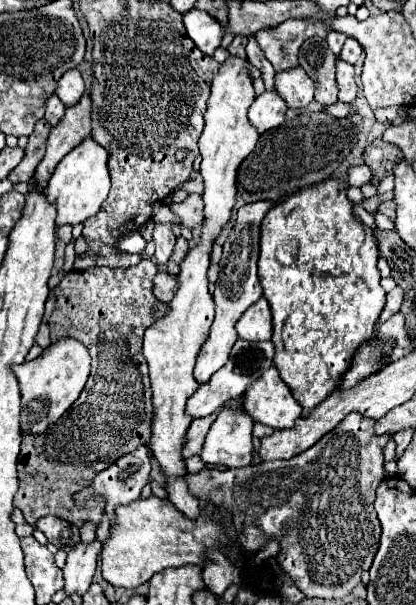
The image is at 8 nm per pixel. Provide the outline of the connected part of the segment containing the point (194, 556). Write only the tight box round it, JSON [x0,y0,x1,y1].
[101,499,225,589]

